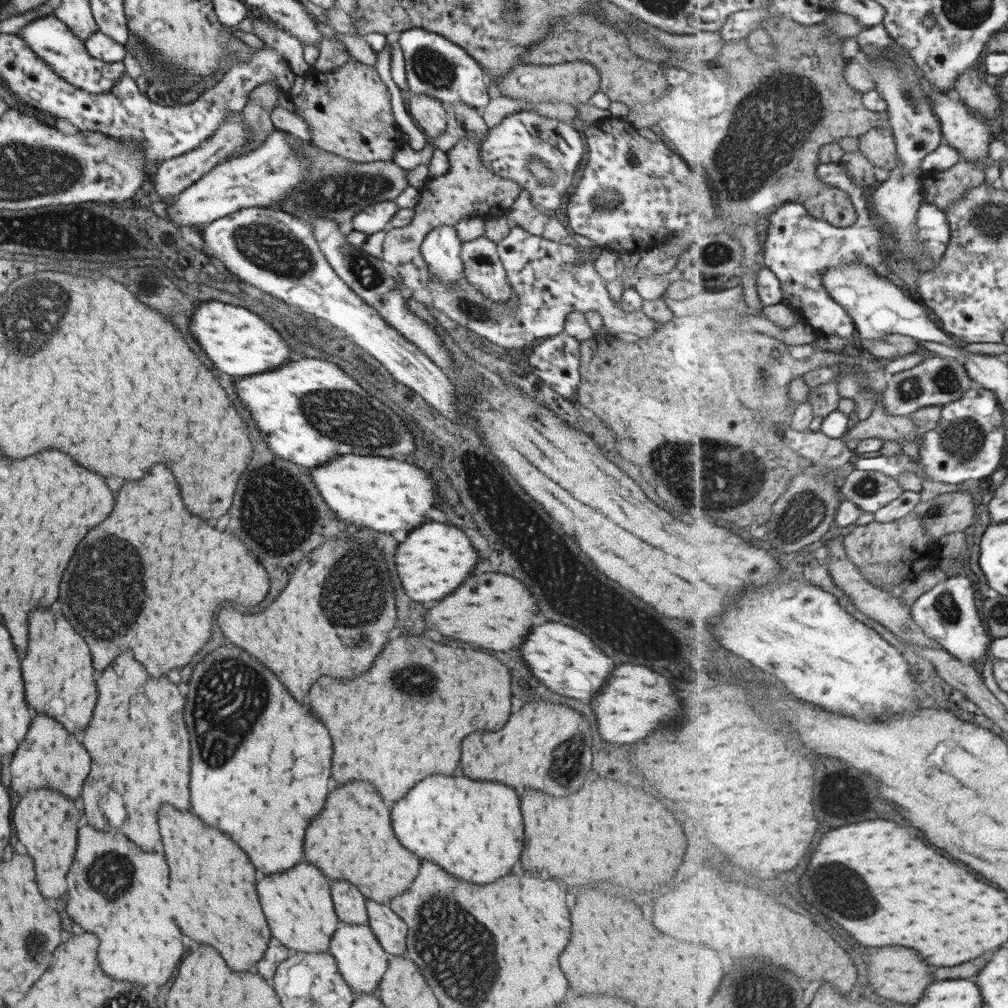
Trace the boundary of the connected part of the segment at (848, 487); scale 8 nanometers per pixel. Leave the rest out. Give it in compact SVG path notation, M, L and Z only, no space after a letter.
M856 468L848 474L841 494L859 506L864 512L876 513L903 494L905 488L900 480L879 471Z

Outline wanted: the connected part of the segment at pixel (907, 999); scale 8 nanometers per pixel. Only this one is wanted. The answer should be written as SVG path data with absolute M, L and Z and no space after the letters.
M891 946L881 948L875 954L869 954L869 980L875 992L887 1000L903 1000L905 1004L917 1004L925 994L925 988L933 982L931 966L923 962L923 958L905 946Z

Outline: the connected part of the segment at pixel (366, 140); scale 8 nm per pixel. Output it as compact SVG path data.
M349 58L344 65L332 70L331 74L317 70L312 70L312 73L319 84L327 86L329 98L325 102L308 105L303 102L295 102L295 95L292 96L292 104L295 105L295 109L307 125L310 134L309 143L325 152L336 154L353 162L372 163L391 160L394 150L401 144L400 137L403 133L393 121L389 92L379 79L375 69Z

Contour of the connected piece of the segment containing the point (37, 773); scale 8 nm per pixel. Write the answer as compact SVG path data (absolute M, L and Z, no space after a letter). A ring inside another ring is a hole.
M45 716L33 718L21 748L17 748L17 754L13 754L13 760L9 764L13 792L25 794L27 790L53 788L55 792L61 792L71 800L79 796L81 784L87 772L89 772L89 756L83 750L83 746L73 736L69 736L61 728L61 724ZM27 744L29 744L29 750L27 750Z

